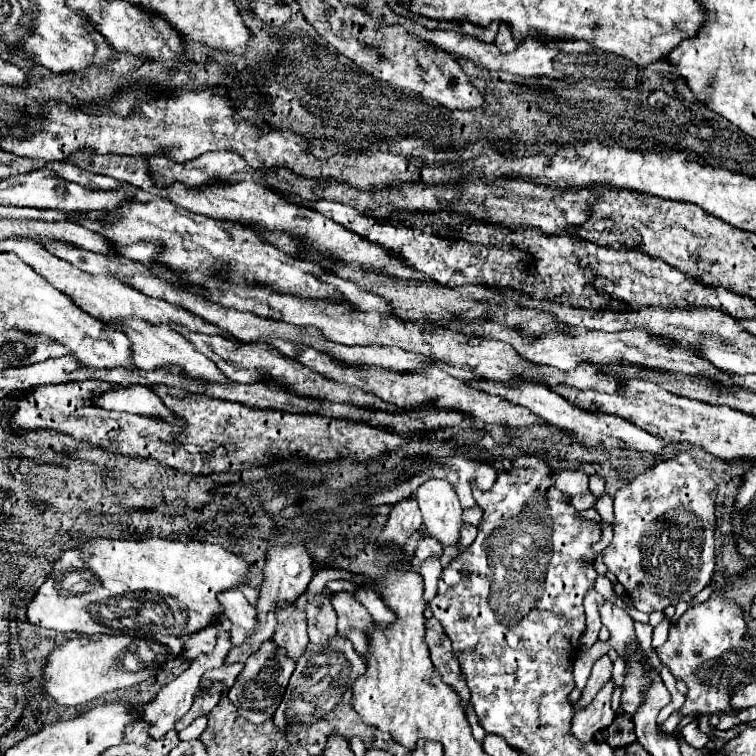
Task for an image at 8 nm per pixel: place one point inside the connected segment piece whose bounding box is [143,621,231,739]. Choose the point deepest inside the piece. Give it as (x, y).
(173, 701)

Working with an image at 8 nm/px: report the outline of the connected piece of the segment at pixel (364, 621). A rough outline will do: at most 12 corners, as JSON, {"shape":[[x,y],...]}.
{"shape":[[337,593],[333,609],[339,635],[359,629],[367,637],[373,617],[351,593]]}

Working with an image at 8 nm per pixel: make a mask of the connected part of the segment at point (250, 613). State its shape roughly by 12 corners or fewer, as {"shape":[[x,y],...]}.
{"shape":[[242,585],[219,595],[233,623],[231,643],[241,647],[257,629],[257,611]]}

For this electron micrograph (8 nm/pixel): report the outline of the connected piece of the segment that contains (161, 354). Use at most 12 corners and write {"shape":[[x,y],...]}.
{"shape":[[125,319],[141,371],[175,365],[205,383],[229,383],[209,357],[167,325]]}

